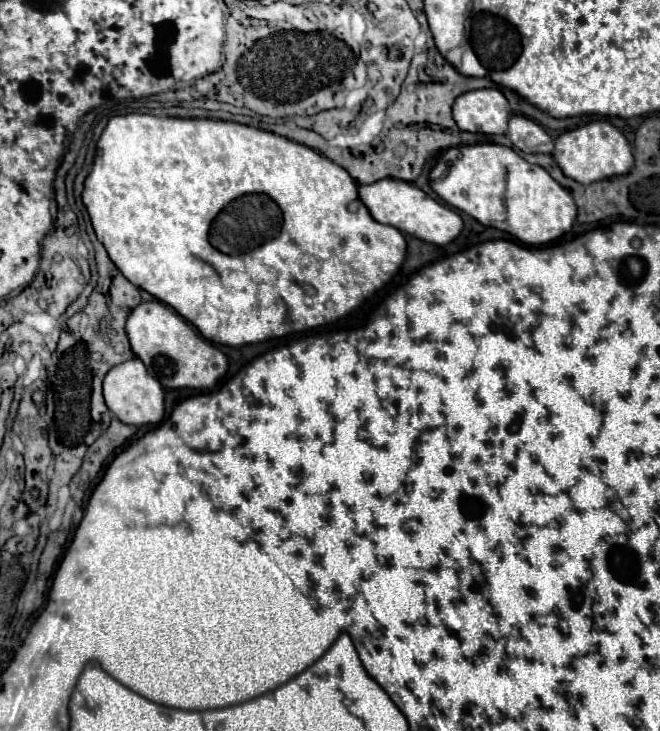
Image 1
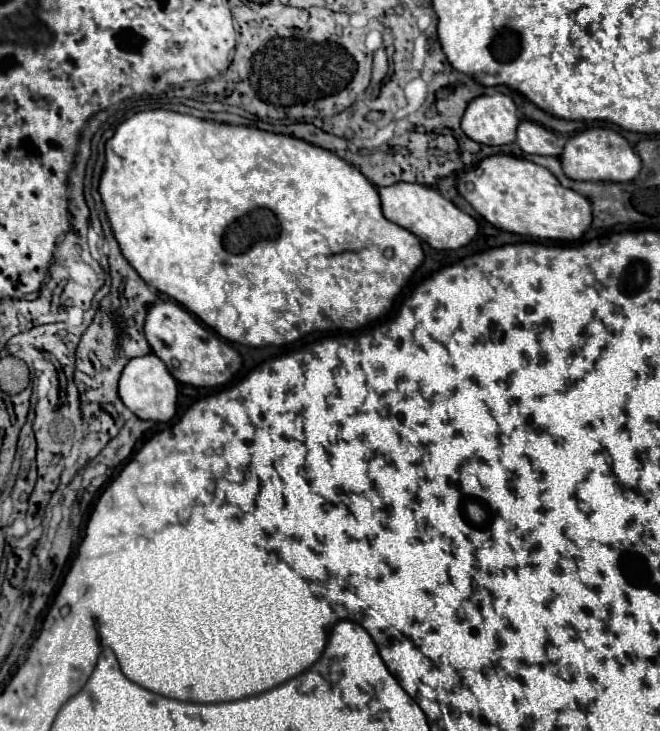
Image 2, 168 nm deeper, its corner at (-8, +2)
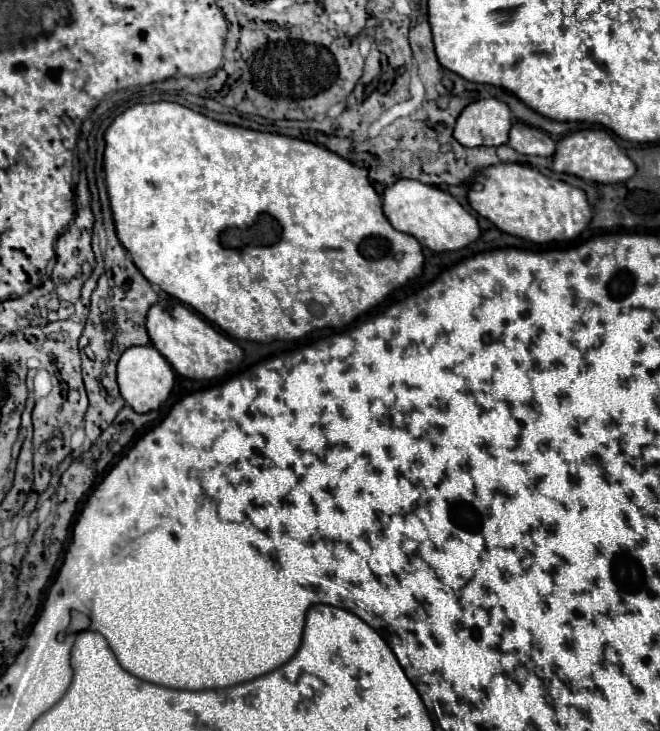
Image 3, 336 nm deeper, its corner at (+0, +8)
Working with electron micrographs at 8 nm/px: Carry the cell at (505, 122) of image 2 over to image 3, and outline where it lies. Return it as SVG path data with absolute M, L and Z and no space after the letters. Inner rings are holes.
M486 98L462 110L454 126L454 138L468 148L502 146L508 142L510 126L510 108L496 98Z

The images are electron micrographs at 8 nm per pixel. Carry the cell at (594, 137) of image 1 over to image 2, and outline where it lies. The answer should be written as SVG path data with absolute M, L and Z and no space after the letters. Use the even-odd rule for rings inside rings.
M590 128L568 138L560 156L564 174L572 180L592 182L630 182L640 172L640 158L628 144L628 140L612 128Z

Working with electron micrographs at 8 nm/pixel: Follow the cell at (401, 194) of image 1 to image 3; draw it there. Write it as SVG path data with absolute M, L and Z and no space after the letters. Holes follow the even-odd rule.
M404 178L388 186L382 198L384 198L384 214L390 220L390 224L396 230L414 236L422 246L430 248L432 252L460 250L470 242L478 240L480 236L478 220L468 210L464 210L448 192L436 186Z

